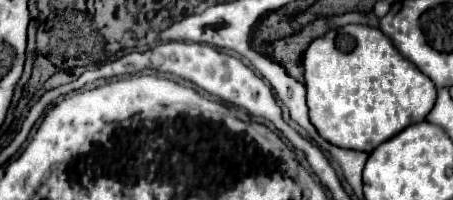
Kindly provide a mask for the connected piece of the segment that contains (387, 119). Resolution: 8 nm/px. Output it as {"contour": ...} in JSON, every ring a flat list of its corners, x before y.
{"contour":[[349,24,329,30,325,36,313,40,305,52,303,70,311,124,327,142,347,150,371,154,379,144,383,144,403,128,423,122,437,98,437,88,431,84,431,80,423,72,419,72,415,64,405,60,381,30,371,26]]}

